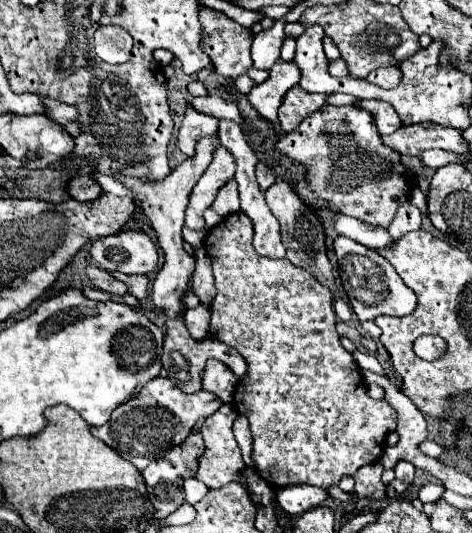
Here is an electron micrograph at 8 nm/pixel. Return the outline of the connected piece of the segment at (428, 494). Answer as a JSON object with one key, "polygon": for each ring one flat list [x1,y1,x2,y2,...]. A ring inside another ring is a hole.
{"polygon":[[427,484,420,488,418,498,422,503,434,503,441,498,444,491,445,487,443,485]]}

